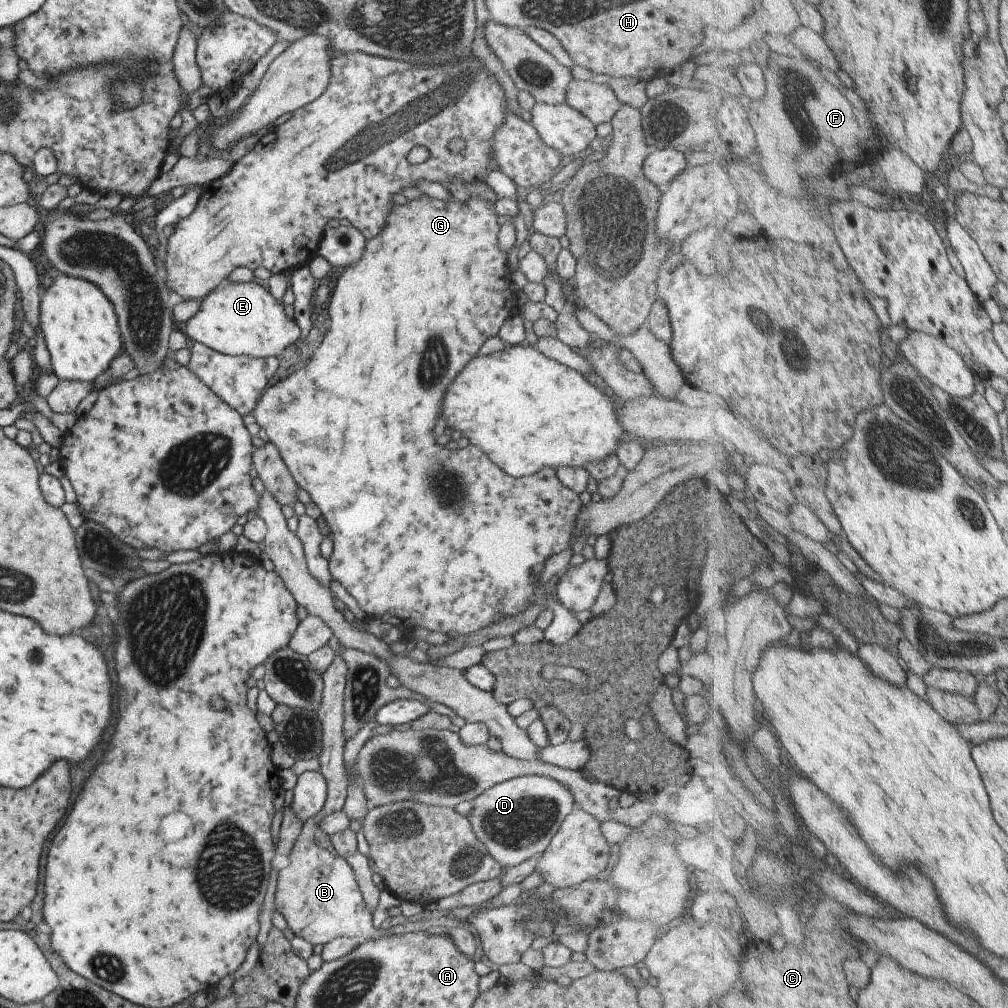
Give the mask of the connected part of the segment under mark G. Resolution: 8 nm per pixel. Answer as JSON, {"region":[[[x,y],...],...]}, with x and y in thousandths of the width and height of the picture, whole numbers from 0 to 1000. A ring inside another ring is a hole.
{"region":[[[418,194],[416,198],[404,198],[402,202],[398,204],[390,204],[390,208],[386,210],[384,218],[382,218],[382,224],[378,226],[378,230],[366,238],[362,238],[362,246],[360,246],[360,252],[358,252],[358,258],[346,266],[338,269],[336,276],[330,277],[328,284],[328,296],[326,298],[326,303],[324,304],[324,313],[326,314],[326,325],[322,332],[318,333],[316,339],[312,343],[311,353],[306,357],[306,359],[297,367],[293,367],[290,371],[281,375],[275,381],[267,383],[265,387],[259,390],[257,397],[255,397],[253,403],[250,405],[249,410],[253,415],[253,419],[256,421],[257,425],[263,427],[267,438],[270,438],[278,450],[279,456],[283,461],[283,464],[287,467],[287,470],[291,473],[296,484],[303,486],[307,490],[308,497],[314,502],[317,506],[318,512],[322,514],[322,518],[326,523],[328,534],[329,534],[329,547],[326,551],[324,557],[325,566],[327,571],[342,585],[344,589],[352,595],[354,601],[362,607],[363,615],[368,615],[370,613],[376,614],[380,617],[385,617],[388,620],[393,618],[406,619],[410,623],[422,623],[426,627],[438,627],[438,629],[463,629],[463,627],[469,627],[469,625],[474,625],[477,621],[481,619],[486,619],[489,617],[494,617],[499,613],[503,613],[509,610],[514,605],[518,604],[522,597],[527,591],[530,593],[529,584],[537,580],[534,579],[534,573],[536,572],[537,563],[541,557],[544,556],[546,550],[552,549],[559,543],[563,542],[563,536],[569,531],[568,515],[570,509],[575,503],[575,497],[572,489],[569,489],[565,484],[563,484],[551,470],[551,466],[547,463],[537,463],[535,467],[531,467],[526,471],[521,471],[519,474],[507,474],[503,470],[499,470],[495,464],[491,464],[477,447],[469,442],[461,442],[461,444],[455,444],[455,446],[439,446],[438,442],[432,442],[430,438],[430,431],[428,431],[428,423],[430,423],[430,417],[436,409],[436,401],[438,401],[438,393],[440,393],[441,385],[447,383],[449,375],[453,373],[455,367],[459,367],[459,363],[463,363],[465,359],[472,354],[472,351],[481,337],[486,334],[493,332],[496,323],[499,322],[501,315],[507,314],[512,312],[512,302],[511,293],[507,292],[505,288],[505,277],[507,269],[504,267],[503,262],[503,251],[499,248],[495,248],[493,245],[493,230],[495,224],[493,224],[494,215],[491,214],[490,200],[485,200],[485,198],[479,198],[479,195],[469,194],[461,200],[451,200],[451,198],[445,198],[445,200],[438,200],[438,198],[432,198],[426,196],[426,194]]]}

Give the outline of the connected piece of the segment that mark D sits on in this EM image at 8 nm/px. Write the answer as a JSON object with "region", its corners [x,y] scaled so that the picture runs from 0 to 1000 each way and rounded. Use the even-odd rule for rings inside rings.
{"region":[[[517,769],[475,787],[461,811],[471,831],[498,860],[511,859],[541,843],[559,812],[568,803],[567,790],[558,778],[537,769]]]}

